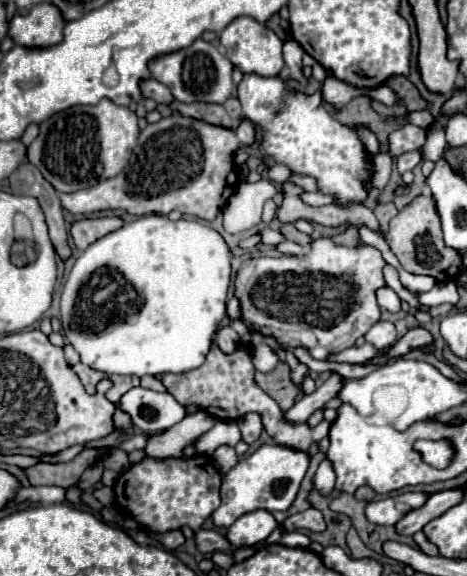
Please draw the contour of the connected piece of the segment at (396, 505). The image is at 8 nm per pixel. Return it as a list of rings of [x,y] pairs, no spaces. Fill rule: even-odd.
[[[405,492],[405,494],[397,494],[393,498],[373,500],[373,502],[367,502],[365,516],[373,524],[393,526],[393,522],[399,522],[407,512],[423,506],[425,500],[427,500],[425,492]]]

